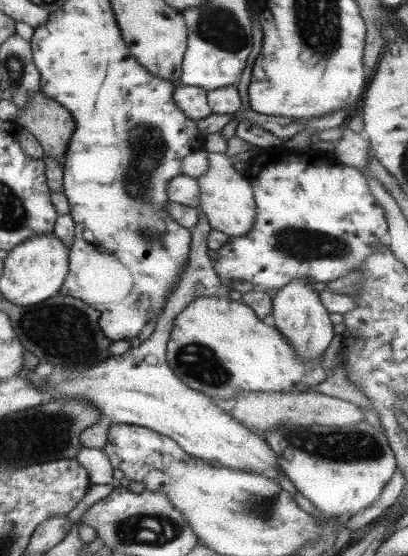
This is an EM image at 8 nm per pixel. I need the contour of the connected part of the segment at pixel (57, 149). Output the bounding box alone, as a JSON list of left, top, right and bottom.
[17,90,76,164]

